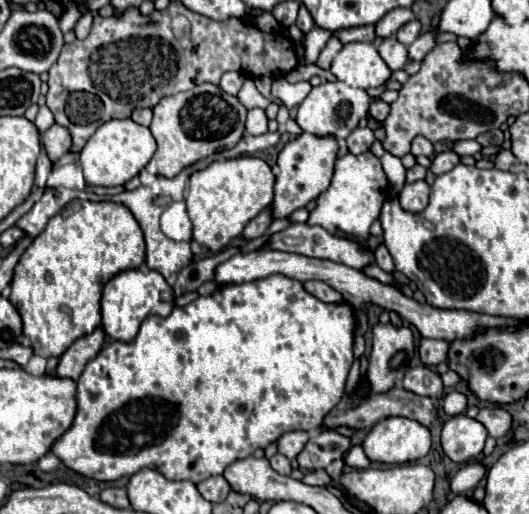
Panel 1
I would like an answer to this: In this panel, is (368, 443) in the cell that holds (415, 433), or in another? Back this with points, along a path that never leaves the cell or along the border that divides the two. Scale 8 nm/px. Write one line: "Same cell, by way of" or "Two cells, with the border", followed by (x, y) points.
Same cell, by way of (387, 458)

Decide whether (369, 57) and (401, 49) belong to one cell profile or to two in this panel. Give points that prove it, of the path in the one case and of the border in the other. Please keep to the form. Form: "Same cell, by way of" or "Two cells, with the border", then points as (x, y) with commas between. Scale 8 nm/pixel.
Two cells, with the border (377, 48), (379, 54), (381, 55), (381, 58), (385, 60), (387, 66), (389, 66), (389, 68), (391, 68), (391, 70), (393, 71)

